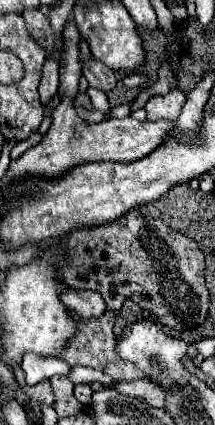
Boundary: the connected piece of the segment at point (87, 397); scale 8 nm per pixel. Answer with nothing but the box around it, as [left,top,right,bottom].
[74,384,93,405]

